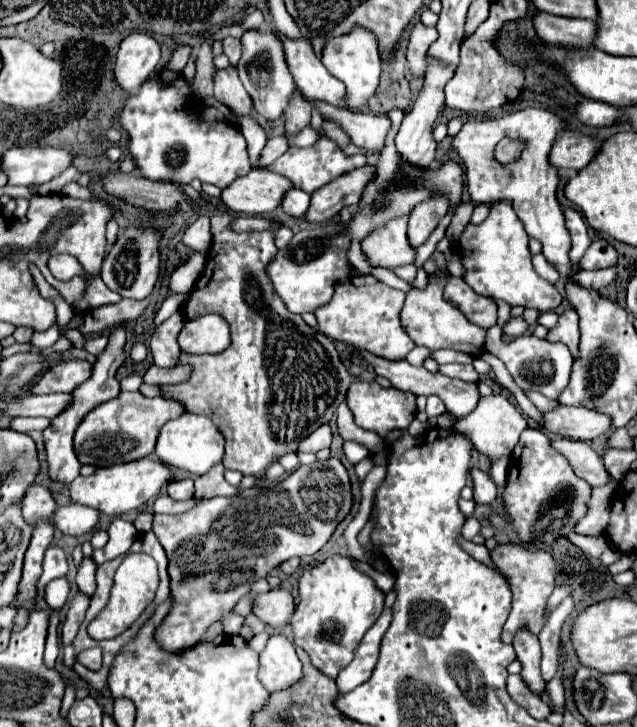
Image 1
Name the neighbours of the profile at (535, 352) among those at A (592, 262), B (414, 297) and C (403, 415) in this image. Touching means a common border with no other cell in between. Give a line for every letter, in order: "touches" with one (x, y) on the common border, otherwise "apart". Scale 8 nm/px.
A: apart
B: touches (485, 339)
C: apart

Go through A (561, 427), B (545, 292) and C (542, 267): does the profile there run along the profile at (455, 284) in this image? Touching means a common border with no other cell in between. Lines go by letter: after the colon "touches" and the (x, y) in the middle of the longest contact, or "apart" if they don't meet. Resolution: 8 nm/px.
A: apart
B: touches (475, 292)
C: apart

